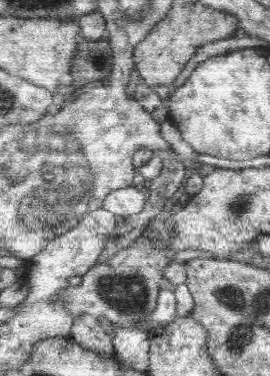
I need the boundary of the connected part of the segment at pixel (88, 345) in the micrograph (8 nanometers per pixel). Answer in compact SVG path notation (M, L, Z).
M80 314L74 318L70 335L80 346L88 350L107 356L116 355L112 338L102 329L98 319L89 314Z

